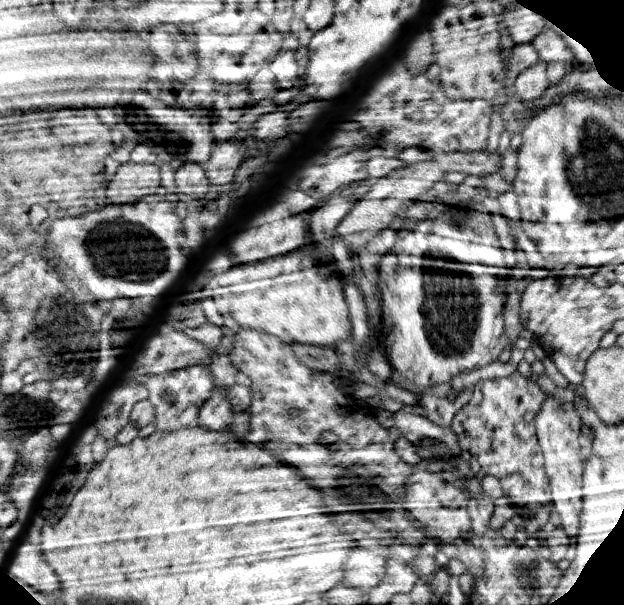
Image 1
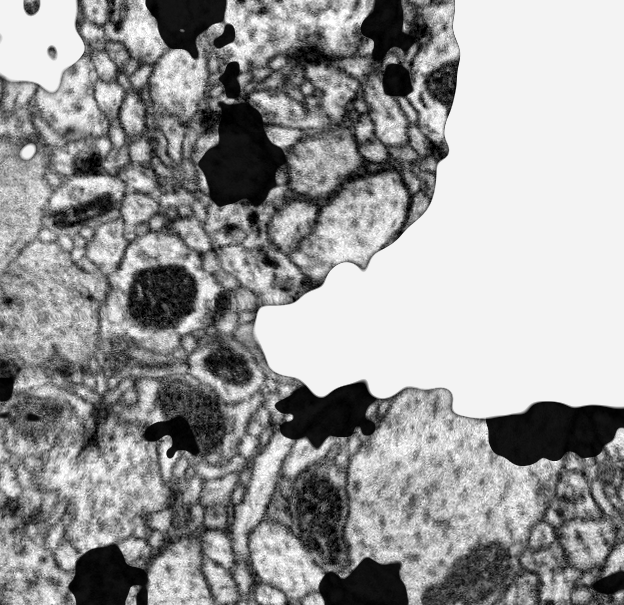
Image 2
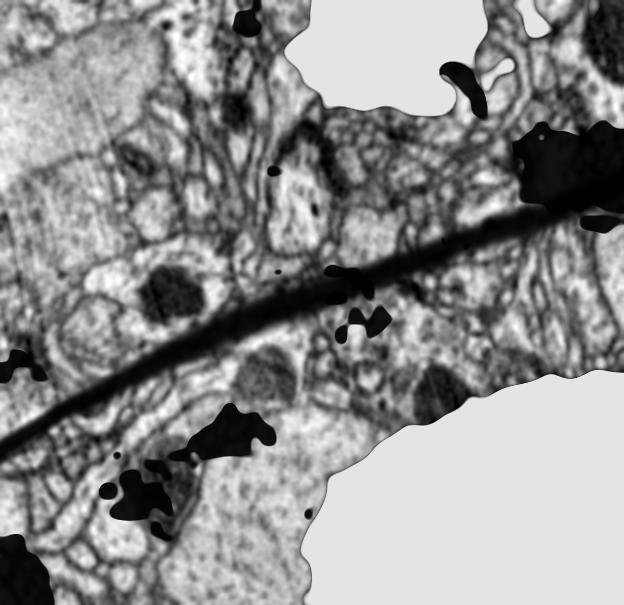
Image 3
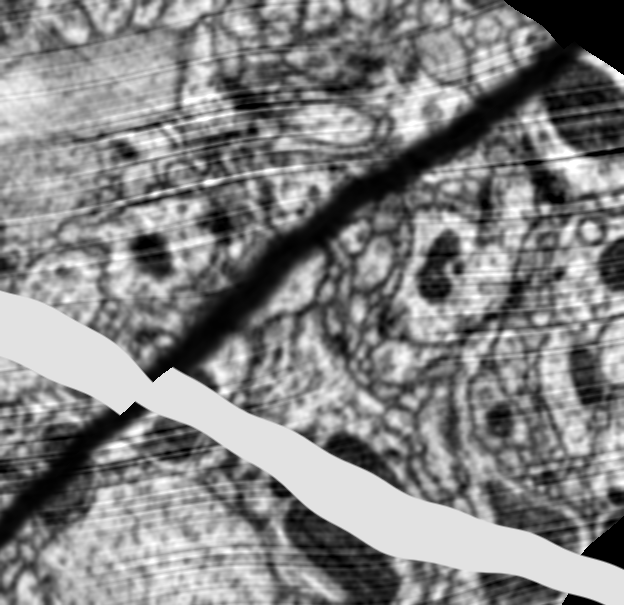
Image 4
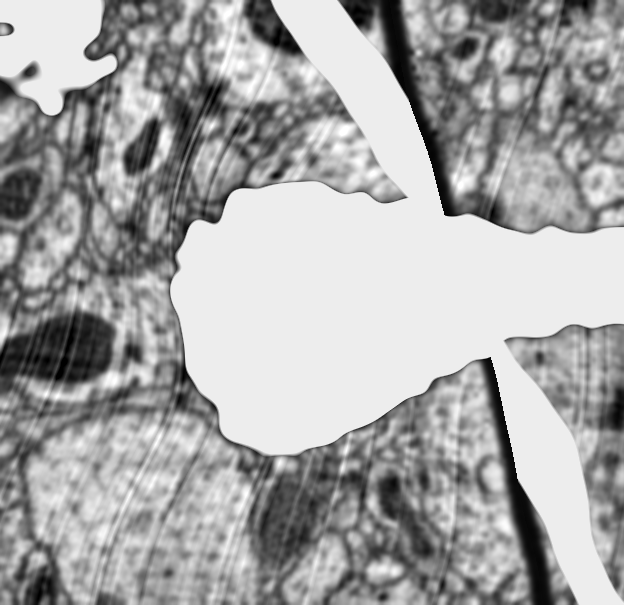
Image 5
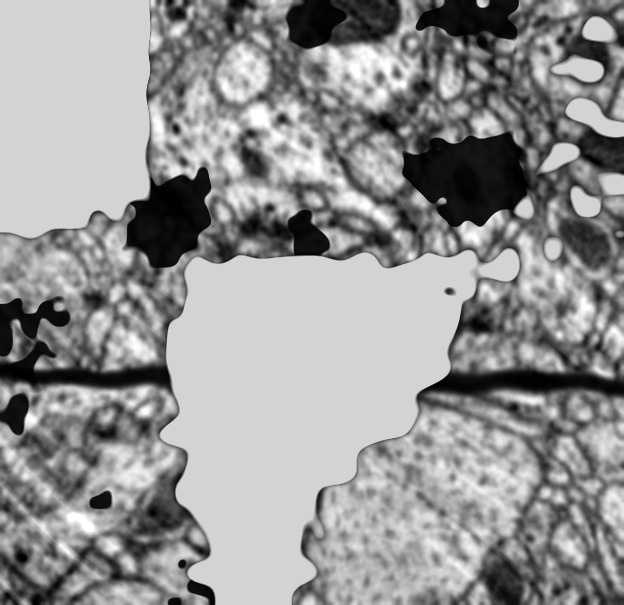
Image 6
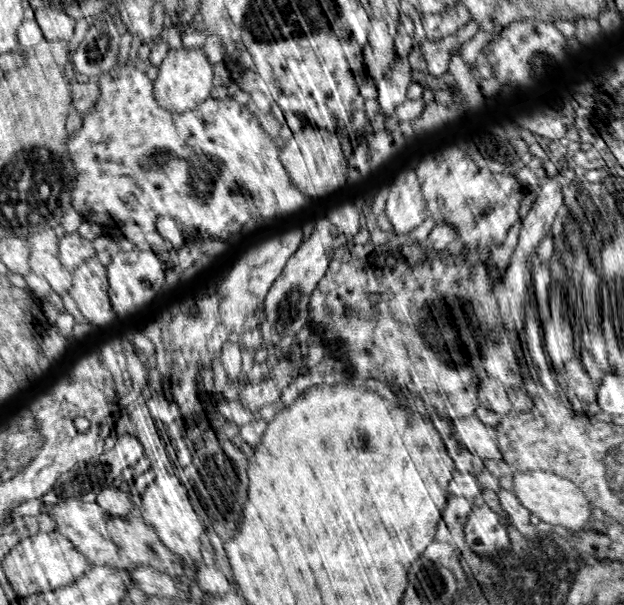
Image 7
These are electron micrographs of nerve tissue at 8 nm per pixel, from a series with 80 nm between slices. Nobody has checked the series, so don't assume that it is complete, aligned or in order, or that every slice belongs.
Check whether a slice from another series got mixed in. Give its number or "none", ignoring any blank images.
none

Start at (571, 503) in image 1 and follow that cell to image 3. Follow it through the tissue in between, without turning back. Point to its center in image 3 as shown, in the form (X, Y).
(623, 261)

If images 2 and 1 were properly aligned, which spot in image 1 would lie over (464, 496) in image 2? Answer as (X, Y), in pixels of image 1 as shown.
(151, 557)

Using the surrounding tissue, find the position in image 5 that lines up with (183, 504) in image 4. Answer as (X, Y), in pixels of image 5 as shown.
(183, 442)

